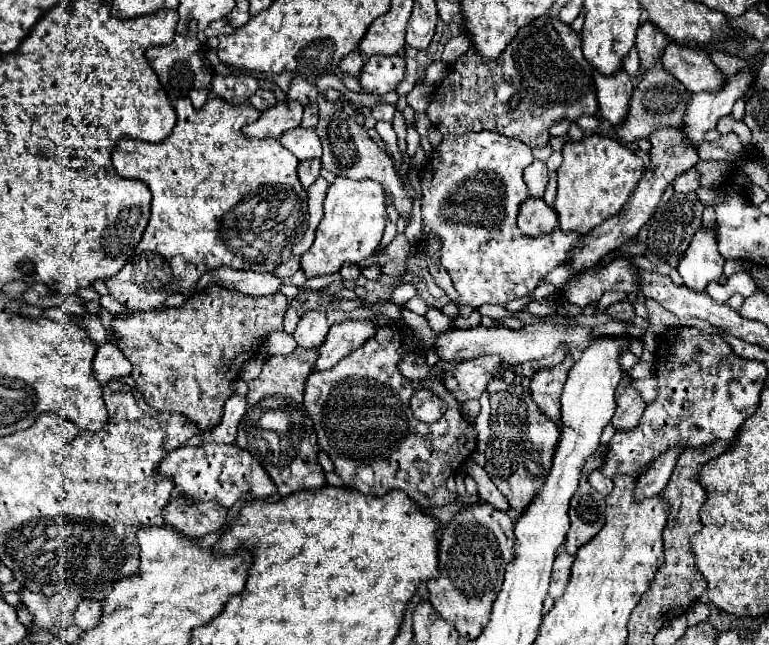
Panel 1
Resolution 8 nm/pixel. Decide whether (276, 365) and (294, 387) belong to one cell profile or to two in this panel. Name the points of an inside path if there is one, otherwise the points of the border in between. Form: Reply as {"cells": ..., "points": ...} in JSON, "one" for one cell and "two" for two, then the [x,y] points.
{"cells":"one","points":[[284,376]]}

